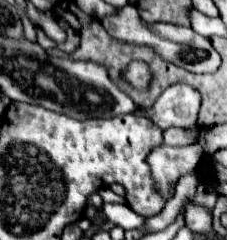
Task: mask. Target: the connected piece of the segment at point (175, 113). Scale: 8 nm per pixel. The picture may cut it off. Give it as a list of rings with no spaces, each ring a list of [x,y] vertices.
[[[187,83],[169,85],[143,115],[159,125],[163,131],[169,127],[197,131],[197,111],[201,107],[201,95]]]

